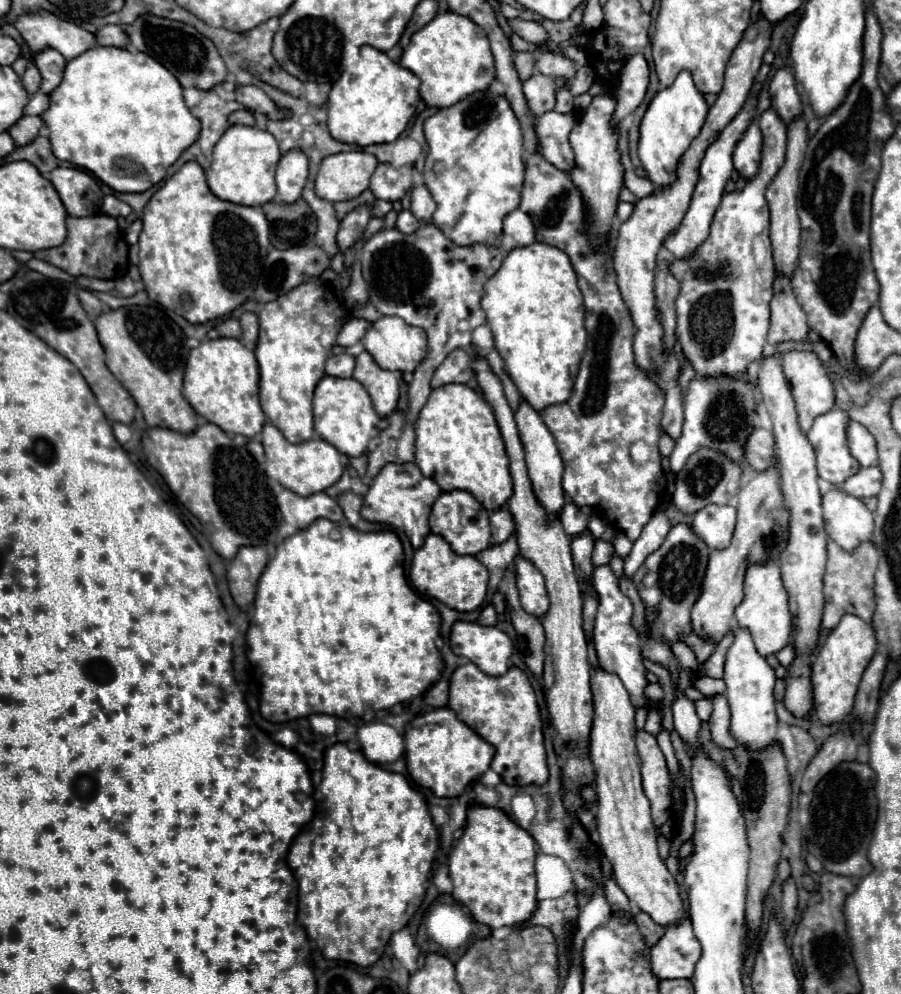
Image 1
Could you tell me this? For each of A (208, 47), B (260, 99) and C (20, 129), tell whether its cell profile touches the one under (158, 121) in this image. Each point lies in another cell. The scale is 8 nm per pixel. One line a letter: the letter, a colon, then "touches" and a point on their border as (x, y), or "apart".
A: touches (159, 63)
B: apart
C: touches (43, 121)

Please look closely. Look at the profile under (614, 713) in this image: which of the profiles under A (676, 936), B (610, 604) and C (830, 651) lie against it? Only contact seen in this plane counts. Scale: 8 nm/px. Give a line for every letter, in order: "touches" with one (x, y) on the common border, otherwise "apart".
A: touches (679, 918)
B: touches (622, 682)
C: apart

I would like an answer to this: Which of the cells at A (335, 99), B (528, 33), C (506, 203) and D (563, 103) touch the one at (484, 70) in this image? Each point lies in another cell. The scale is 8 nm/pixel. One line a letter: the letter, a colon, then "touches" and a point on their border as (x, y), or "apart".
A: touches (415, 75)
B: apart
C: touches (463, 98)
D: apart

